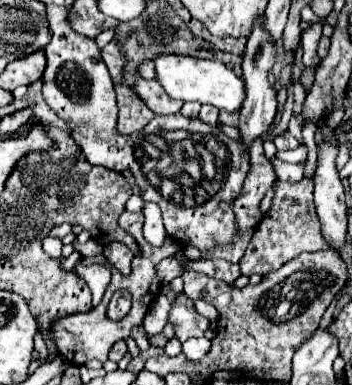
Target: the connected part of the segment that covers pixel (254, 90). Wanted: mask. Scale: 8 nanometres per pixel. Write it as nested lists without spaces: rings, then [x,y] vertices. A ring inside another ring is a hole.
[[[262,18],[256,22],[254,32],[248,38],[246,44],[246,52],[244,52],[244,62],[242,62],[242,70],[244,70],[244,82],[246,82],[246,106],[242,106],[240,110],[240,142],[250,148],[250,144],[260,138],[268,126],[274,120],[276,114],[276,92],[274,88],[268,84],[268,72],[272,70],[276,62],[276,46],[274,42],[270,42],[270,38],[266,38],[266,30],[262,30]]]

